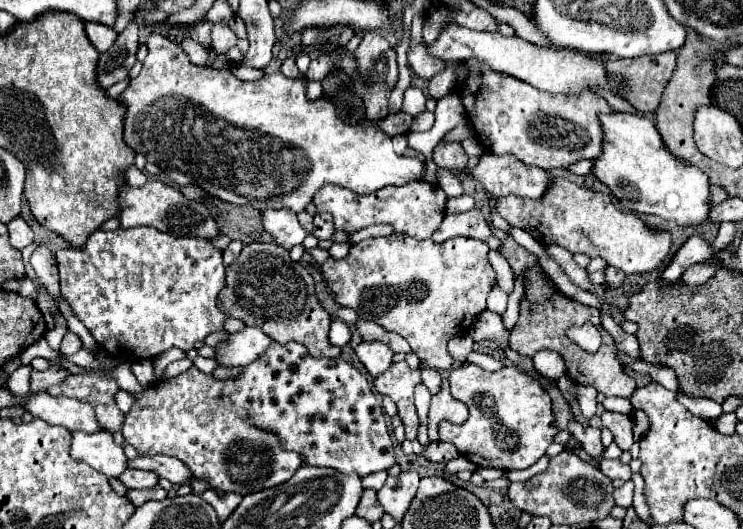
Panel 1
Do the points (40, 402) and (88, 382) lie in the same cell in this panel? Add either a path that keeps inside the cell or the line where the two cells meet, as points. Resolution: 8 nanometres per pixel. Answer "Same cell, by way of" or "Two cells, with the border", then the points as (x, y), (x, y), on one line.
Two cells, with the border (47, 392), (50, 393), (52, 396), (64, 395), (90, 404), (94, 411), (96, 412), (96, 419), (100, 423), (102, 430)

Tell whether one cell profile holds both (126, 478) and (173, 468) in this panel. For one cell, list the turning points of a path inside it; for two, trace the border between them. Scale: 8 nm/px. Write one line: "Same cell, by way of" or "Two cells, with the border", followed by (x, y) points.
Two cells, with the border (128, 466), (135, 469), (142, 469), (148, 472), (156, 473), (156, 476), (159, 476), (160, 478)

